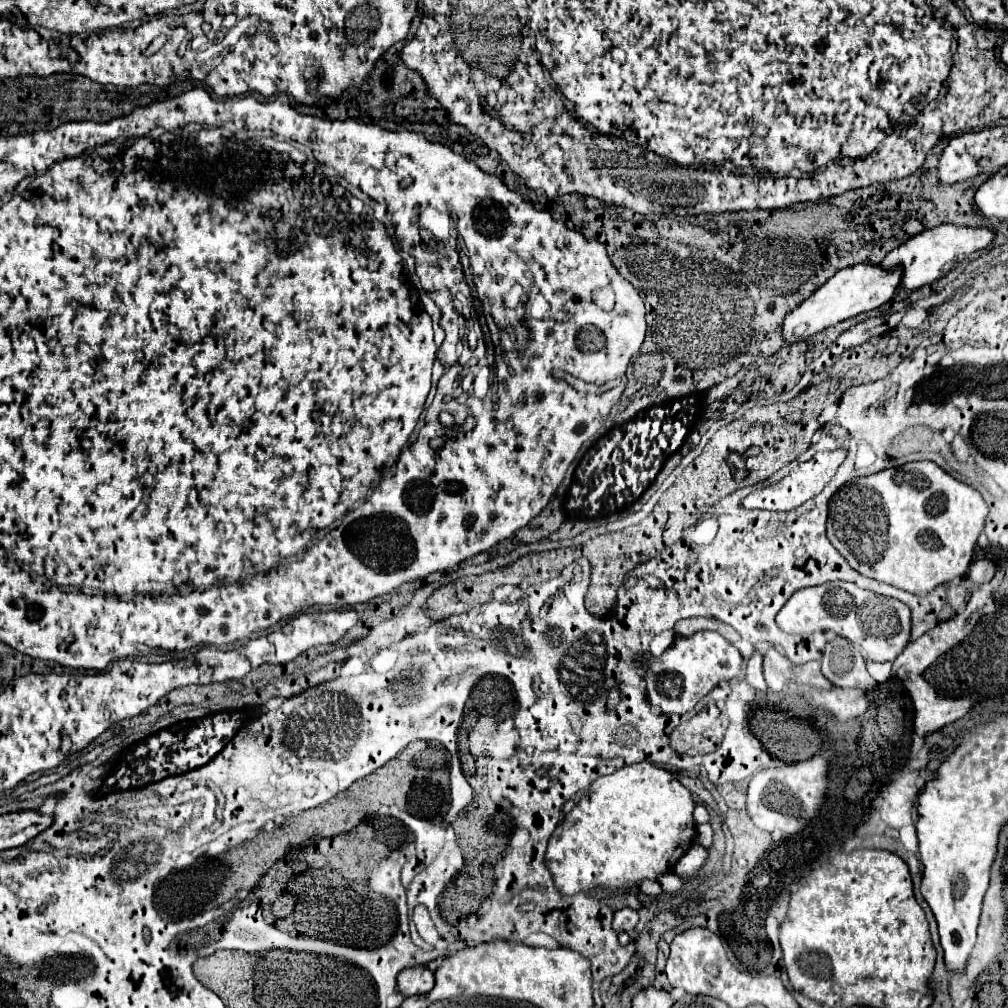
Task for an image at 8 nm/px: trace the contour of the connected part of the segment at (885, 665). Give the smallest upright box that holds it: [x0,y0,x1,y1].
[867,662,892,684]

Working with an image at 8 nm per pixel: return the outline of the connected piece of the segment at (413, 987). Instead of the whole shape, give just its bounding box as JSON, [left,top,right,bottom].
[398,966,434,998]

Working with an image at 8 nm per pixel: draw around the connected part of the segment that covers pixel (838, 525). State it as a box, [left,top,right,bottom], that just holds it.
[828,462,988,596]

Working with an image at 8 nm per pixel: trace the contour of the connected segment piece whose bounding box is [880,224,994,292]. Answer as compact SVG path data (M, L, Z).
M942 224L932 230L924 230L916 236L912 236L908 242L892 250L880 264L880 268L892 270L892 266L900 266L904 270L904 278L900 280L900 290L914 292L922 286L940 280L950 270L954 270L958 264L962 264L970 254L984 250L994 238L994 232L990 228L960 228L954 224Z

